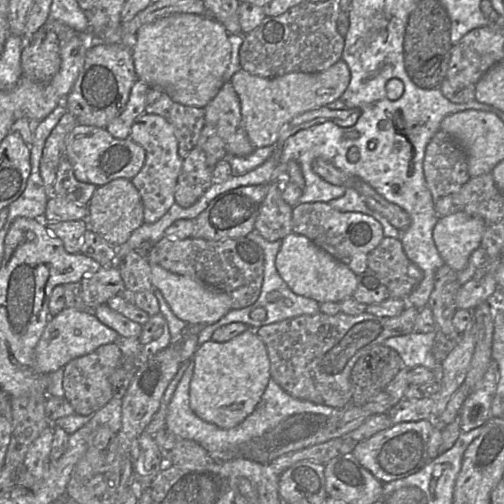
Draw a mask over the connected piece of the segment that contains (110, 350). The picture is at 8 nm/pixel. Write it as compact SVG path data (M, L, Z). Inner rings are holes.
M112 343L102 345L92 353L73 359L64 366L64 397L71 404L75 413L82 416L93 415L112 400L113 390L110 378L121 366L123 358L120 348Z

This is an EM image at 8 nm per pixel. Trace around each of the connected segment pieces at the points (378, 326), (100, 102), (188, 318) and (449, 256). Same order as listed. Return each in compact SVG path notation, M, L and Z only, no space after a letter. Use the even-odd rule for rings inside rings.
M407 305L400 315L391 318L377 317L367 312L355 316L347 315L342 311L336 315L319 312L262 326L256 330L256 334L266 346L271 377L285 392L294 398L314 404L344 408L351 403L350 375L358 360L368 354L374 347L382 345L389 338L415 332L414 326L417 315L418 309L411 305Z
M94 43L87 51L83 68L63 105L78 123L106 128L125 109L137 80L130 43Z
M150 264L153 288L159 290L172 312L187 324L211 325L231 311L231 298L224 291L212 288L190 277L172 273L158 264Z
M465 212L440 217L433 230L435 246L445 264L463 270L471 254L480 247L484 220Z

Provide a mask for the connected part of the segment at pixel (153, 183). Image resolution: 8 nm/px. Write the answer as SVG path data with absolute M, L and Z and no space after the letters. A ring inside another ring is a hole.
M143 113L137 117L131 127L130 139L146 152L142 169L131 181L142 198L144 223L154 223L175 203L174 193L184 158L178 153L179 144L173 126L160 115Z

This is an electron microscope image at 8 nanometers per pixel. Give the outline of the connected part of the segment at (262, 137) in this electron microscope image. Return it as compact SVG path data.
M339 59L321 72L290 72L272 78L252 75L240 69L229 81L239 97L247 135L255 148L262 148L275 145L283 126L294 117L339 99L350 82L350 70Z

